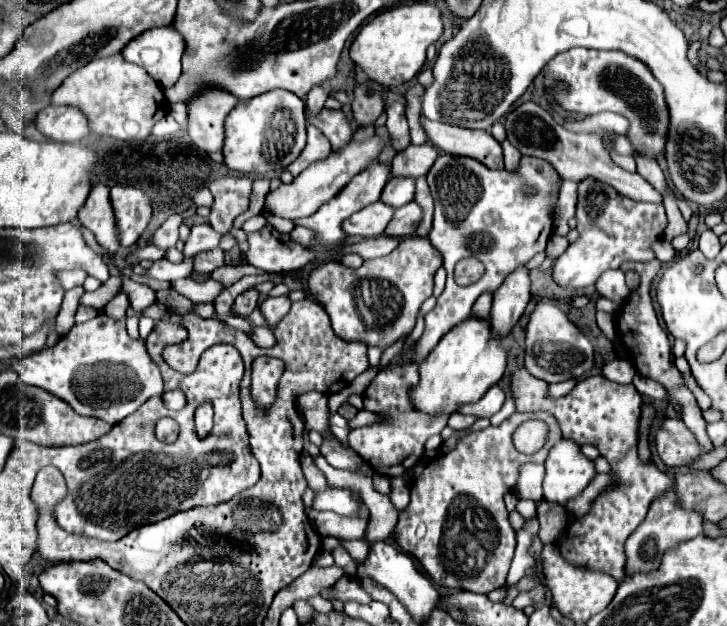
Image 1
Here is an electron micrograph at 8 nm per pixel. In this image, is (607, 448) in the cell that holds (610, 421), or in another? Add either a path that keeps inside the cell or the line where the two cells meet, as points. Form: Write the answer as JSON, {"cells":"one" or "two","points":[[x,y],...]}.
{"cells":"one","points":[[604,434]]}

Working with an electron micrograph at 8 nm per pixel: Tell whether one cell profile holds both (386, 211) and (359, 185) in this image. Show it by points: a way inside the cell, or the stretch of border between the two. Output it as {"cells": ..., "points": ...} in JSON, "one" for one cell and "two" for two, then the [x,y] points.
{"cells":"two","points":[[346,236],[342,227],[344,220],[347,220],[352,214],[367,208],[370,204],[379,201]]}

